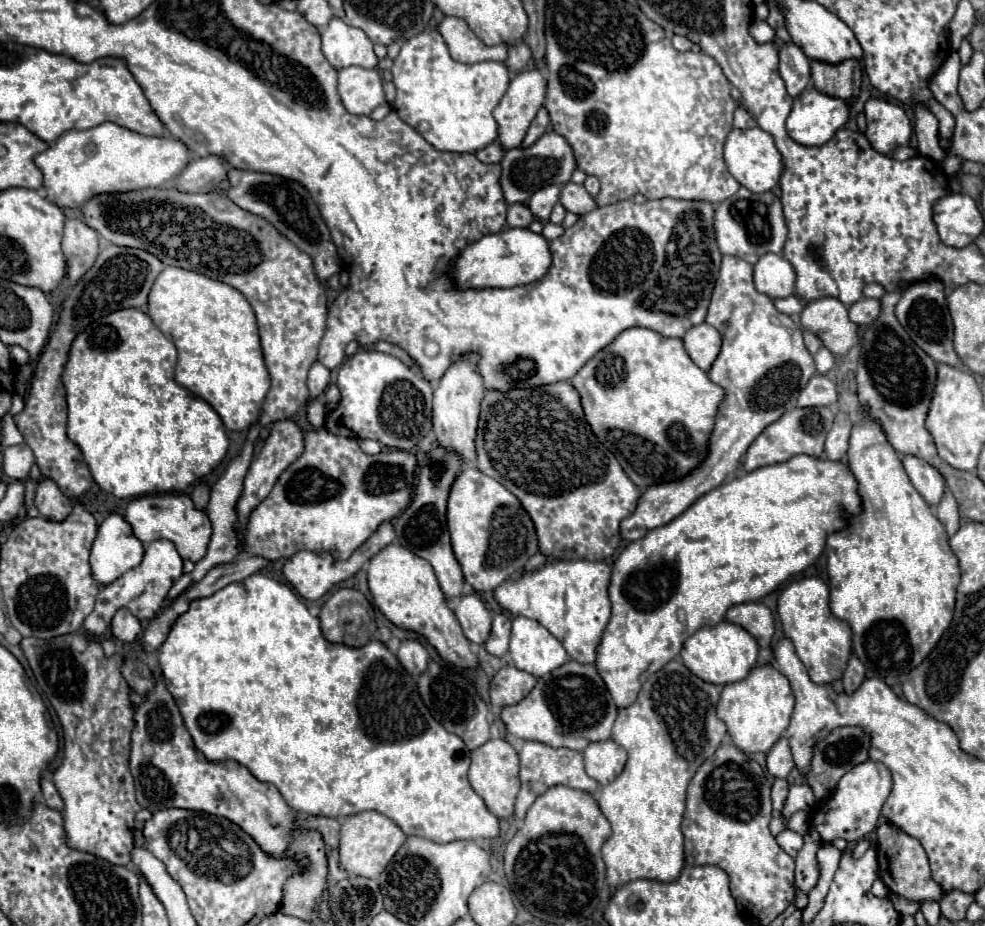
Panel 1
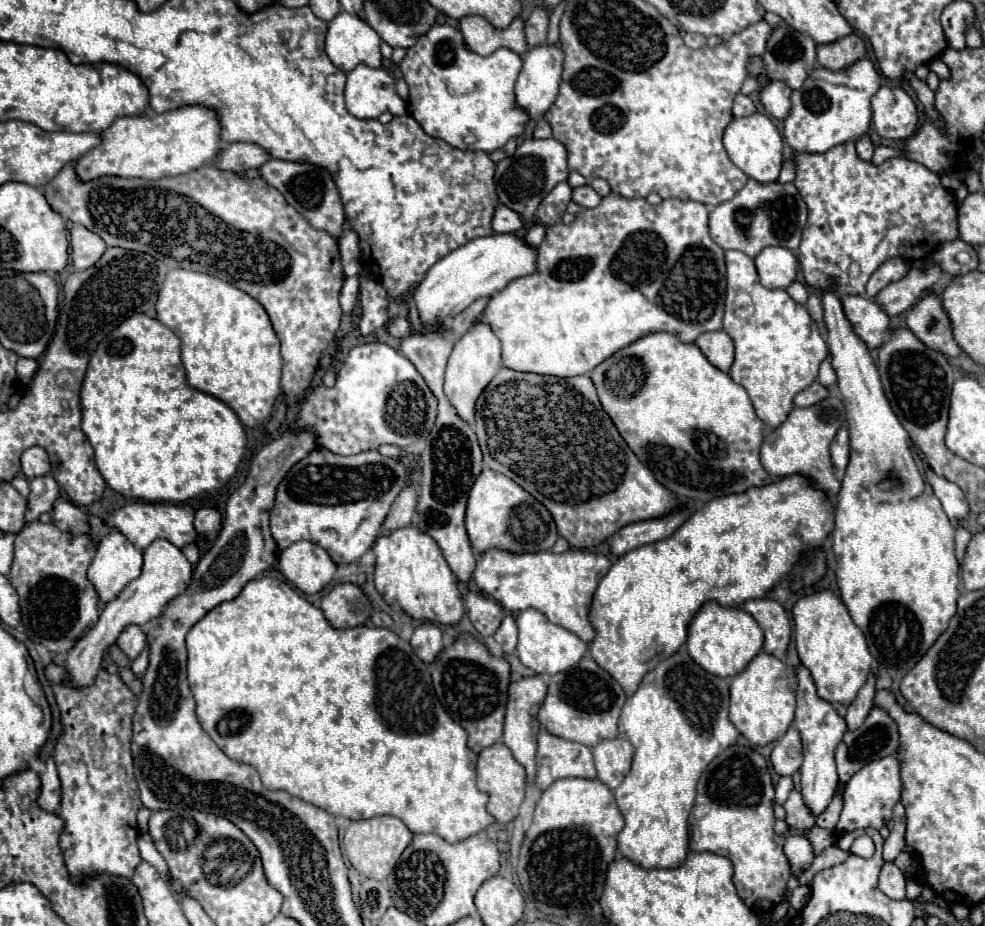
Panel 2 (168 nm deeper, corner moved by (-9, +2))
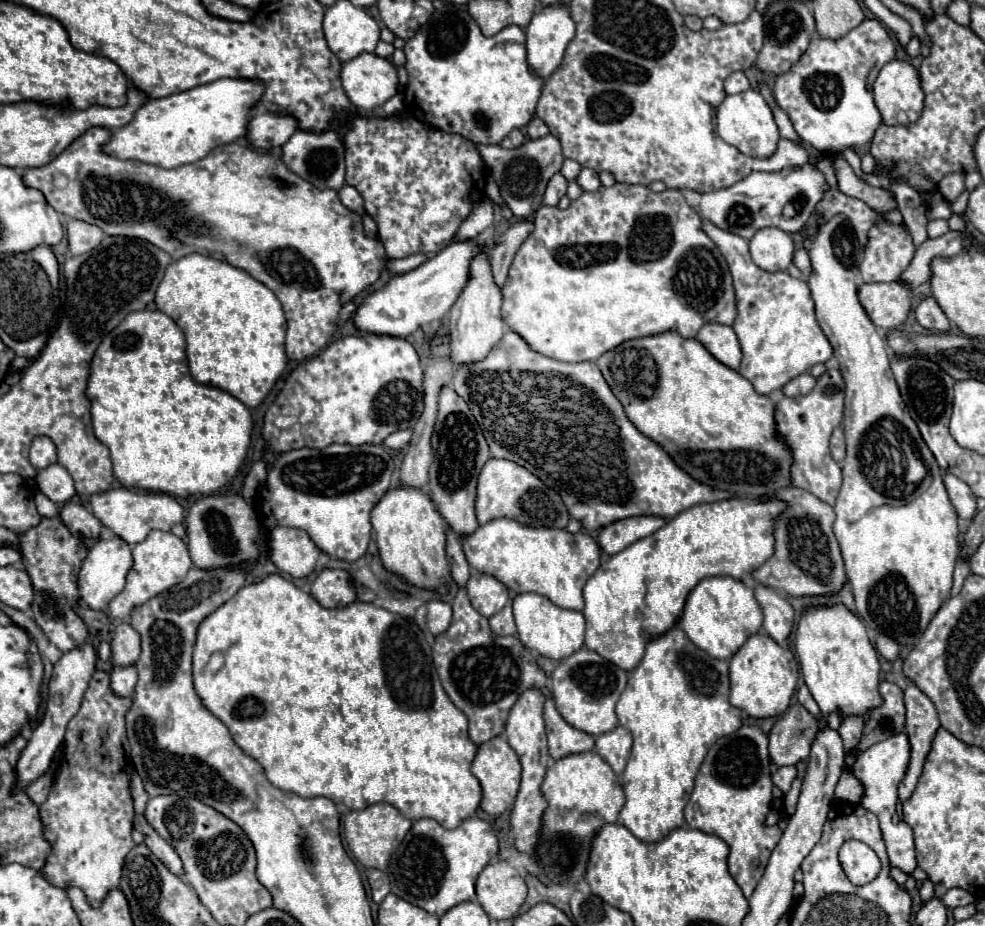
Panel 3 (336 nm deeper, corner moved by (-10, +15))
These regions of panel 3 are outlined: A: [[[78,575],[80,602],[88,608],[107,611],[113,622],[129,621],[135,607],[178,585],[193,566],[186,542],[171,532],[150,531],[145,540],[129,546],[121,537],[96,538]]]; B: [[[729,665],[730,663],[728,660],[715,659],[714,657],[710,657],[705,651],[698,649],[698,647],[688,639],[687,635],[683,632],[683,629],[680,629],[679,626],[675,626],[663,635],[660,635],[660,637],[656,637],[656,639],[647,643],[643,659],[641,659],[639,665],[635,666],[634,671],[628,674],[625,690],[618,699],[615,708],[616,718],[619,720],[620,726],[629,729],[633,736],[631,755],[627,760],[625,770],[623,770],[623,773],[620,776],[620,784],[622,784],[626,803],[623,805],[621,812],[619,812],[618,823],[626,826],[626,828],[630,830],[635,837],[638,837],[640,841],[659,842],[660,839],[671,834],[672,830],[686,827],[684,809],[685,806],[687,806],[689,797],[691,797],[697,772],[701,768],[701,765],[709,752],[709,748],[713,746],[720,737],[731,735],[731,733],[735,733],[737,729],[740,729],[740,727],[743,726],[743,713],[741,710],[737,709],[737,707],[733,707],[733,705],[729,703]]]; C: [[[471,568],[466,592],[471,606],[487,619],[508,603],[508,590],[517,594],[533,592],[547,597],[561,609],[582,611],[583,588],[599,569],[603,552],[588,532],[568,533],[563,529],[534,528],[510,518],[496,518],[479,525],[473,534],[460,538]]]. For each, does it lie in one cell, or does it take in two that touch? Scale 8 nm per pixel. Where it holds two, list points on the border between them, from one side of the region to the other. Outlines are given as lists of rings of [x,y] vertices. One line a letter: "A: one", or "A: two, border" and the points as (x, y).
A: two, border (132, 546), (131, 555), (133, 562), (126, 574), (125, 584), (108, 603), (107, 610)
B: one
C: two, border (471, 571), (489, 573), (500, 581), (507, 590)

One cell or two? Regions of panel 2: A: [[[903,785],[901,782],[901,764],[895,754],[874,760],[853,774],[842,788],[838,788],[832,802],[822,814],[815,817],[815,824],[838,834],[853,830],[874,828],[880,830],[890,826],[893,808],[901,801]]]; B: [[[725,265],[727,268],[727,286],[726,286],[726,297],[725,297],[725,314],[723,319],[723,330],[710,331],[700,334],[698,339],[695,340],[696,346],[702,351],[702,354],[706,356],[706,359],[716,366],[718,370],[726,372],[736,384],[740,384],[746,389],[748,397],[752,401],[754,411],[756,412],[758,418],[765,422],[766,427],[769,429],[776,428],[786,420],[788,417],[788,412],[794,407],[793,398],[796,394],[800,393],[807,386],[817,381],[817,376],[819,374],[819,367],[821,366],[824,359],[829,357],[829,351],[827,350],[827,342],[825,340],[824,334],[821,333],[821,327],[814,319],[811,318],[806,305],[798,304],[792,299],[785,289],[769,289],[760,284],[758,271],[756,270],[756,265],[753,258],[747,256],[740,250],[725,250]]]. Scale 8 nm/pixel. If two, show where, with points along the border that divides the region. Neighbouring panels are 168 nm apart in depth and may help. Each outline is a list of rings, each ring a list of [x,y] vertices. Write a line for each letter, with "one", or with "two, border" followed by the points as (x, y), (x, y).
A: two, border (842, 788), (843, 804), (838, 821), (834, 827), (835, 830)
B: two, border (723, 328), (723, 331), (733, 342), (734, 347), (733, 362), (727, 373)

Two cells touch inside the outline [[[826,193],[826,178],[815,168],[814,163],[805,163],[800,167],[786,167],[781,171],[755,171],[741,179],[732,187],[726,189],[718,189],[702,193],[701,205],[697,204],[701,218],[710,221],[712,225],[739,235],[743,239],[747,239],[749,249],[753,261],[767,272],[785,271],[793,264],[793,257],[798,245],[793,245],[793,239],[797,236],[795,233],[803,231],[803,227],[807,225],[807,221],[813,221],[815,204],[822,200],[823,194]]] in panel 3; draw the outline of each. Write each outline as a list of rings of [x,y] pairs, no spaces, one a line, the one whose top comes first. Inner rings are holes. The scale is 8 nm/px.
[[[805,163],[800,167],[786,167],[781,171],[755,171],[741,179],[732,187],[702,193],[701,205],[697,204],[701,218],[712,225],[739,235],[747,242],[759,229],[776,227],[787,234],[803,231],[807,221],[813,221],[815,204],[822,200],[826,193],[826,178],[815,168],[814,163]]]
[[[776,227],[759,229],[748,242],[751,257],[763,271],[787,272],[798,247],[793,245],[793,239],[793,235]]]

